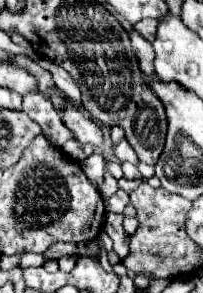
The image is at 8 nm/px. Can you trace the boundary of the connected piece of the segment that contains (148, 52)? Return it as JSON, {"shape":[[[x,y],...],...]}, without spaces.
{"shape":[[[136,31],[130,33],[130,39],[132,39],[132,49],[140,61],[140,69],[142,73],[146,75],[146,81],[154,75],[154,69],[152,69],[152,61],[154,61],[154,49],[152,49],[152,43],[146,41],[142,35],[138,35]]]}

